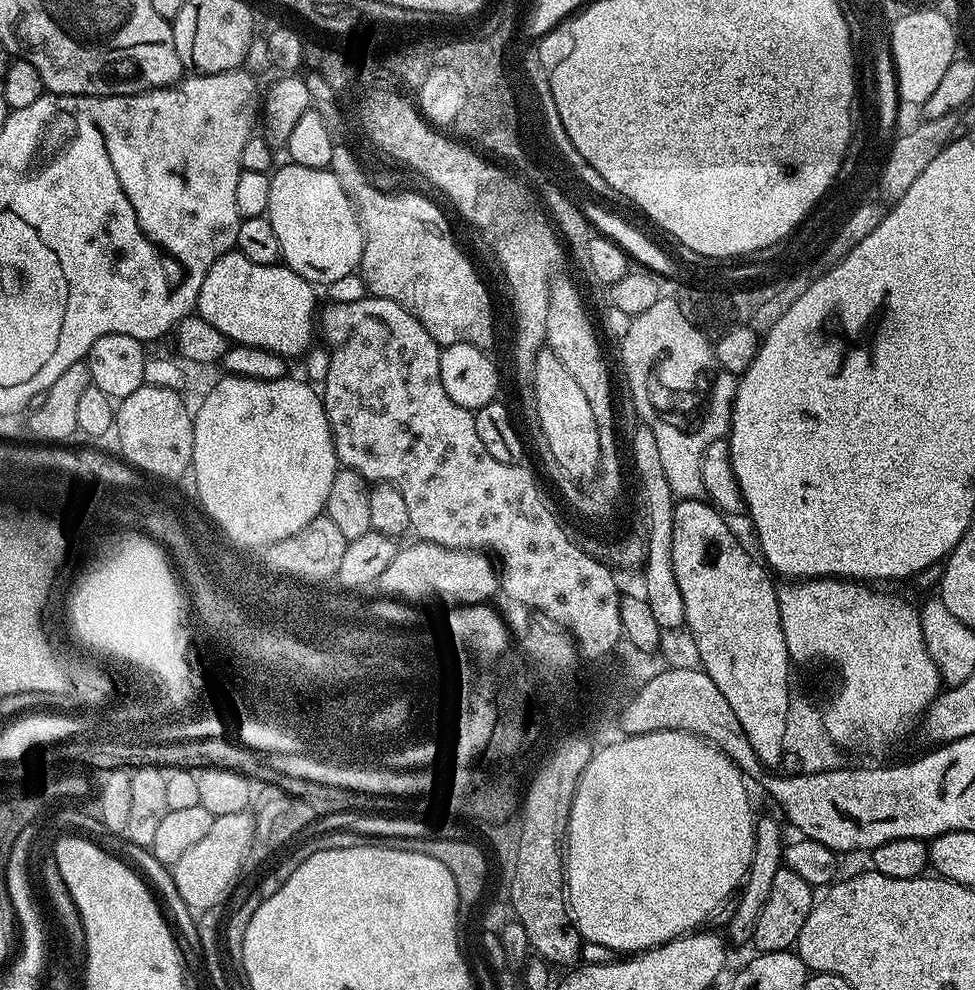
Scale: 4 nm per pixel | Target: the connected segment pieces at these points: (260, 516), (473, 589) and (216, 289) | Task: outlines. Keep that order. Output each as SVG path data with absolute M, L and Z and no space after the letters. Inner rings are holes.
M231 374L221 375L221 380L209 390L204 396L204 401L200 404L200 409L195 409L192 425L194 426L194 454L192 455L192 467L198 482L198 504L204 507L203 515L209 520L215 520L219 524L224 524L224 528L228 531L228 536L232 536L232 540L242 540L245 544L265 544L265 540L273 539L281 534L287 534L290 531L295 531L295 528L302 530L316 516L321 515L325 511L328 503L328 495L330 494L330 482L334 482L334 474L338 471L338 461L336 459L336 447L332 441L332 431L330 430L330 422L324 413L324 402L319 391L316 392L308 384L303 384L300 380L292 380L293 378L285 378L283 380L255 380L254 378L246 378L245 376L234 376Z
M415 542L409 548L404 548L400 553L393 555L388 561L386 570L377 578L375 587L384 591L388 598L407 600L445 600L445 605L483 604L491 601L492 595L498 592L498 572L493 561L483 551L469 550L467 548L447 548L437 544Z
M238 250L228 252L210 266L206 279L202 281L202 290L198 290L195 311L214 330L222 330L232 344L245 344L258 346L262 350L270 350L274 354L285 358L300 356L312 344L314 336L314 321L318 316L318 303L316 304L317 289L306 278L290 270L287 264L259 264L250 262Z

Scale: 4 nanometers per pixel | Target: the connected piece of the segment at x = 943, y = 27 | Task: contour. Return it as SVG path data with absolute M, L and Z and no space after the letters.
M935 7L921 12L905 11L899 21L891 25L892 44L890 51L896 67L897 90L905 105L923 106L926 98L934 94L938 82L946 74L952 60L957 59L958 39L950 22Z

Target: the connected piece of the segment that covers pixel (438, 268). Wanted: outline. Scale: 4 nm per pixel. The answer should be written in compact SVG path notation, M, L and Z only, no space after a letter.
M335 145L330 154L330 162L328 163L328 171L334 173L338 178L338 182L342 182L342 190L346 190L348 201L352 203L352 207L356 210L356 217L360 220L362 226L362 234L364 241L362 242L362 256L360 258L360 266L358 275L364 280L364 285L368 287L369 293L373 296L381 296L382 298L390 298L394 302L398 302L406 310L410 310L418 318L418 322L422 322L422 326L426 326L426 330L430 334L430 338L434 338L437 344L447 346L449 344L473 344L479 348L491 349L492 339L496 336L496 320L492 317L492 296L488 293L486 285L480 281L480 276L476 273L474 265L468 261L468 256L462 249L456 245L456 240L452 237L452 228L448 225L448 220L444 217L444 212L432 200L427 200L420 192L383 192L366 173L360 169L360 160L349 149L349 145Z

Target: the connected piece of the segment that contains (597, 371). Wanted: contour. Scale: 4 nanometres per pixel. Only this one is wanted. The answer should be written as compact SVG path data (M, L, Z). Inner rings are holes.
M575 283L573 284L556 284L556 292L552 292L552 309L547 311L548 321L546 329L546 344L551 352L554 353L557 358L562 362L562 366L566 366L566 370L570 370L570 374L578 381L578 386L582 386L582 391L585 392L587 400L590 401L590 410L594 410L594 422L598 422L598 438L600 439L600 462L607 469L607 476L612 476L612 472L618 472L616 470L617 464L621 463L622 460L612 460L612 448L616 444L608 444L608 405L614 402L614 395L612 395L612 384L608 381L608 364L604 361L604 352L600 349L601 337L598 335L596 337L596 332L592 329L592 320L588 317L588 312L584 309L584 304L580 301L579 287Z

